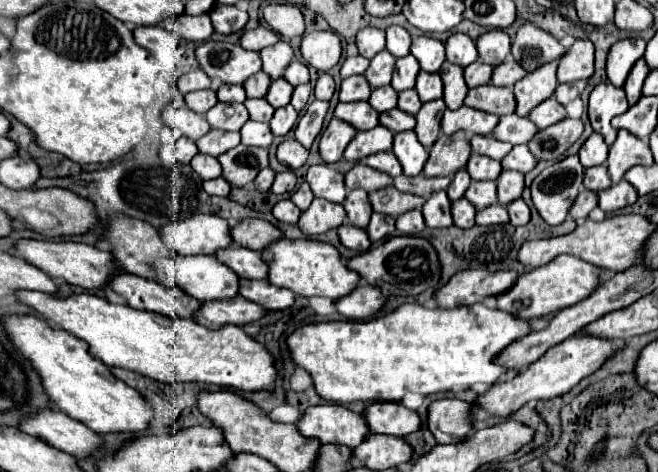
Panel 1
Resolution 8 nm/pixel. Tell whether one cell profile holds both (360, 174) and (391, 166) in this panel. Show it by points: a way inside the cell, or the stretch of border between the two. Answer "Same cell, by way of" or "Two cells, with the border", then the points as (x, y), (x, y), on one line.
Two cells, with the border (360, 161), (362, 162), (362, 164), (370, 166), (370, 168), (375, 168), (380, 172), (385, 172), (388, 176), (391, 176), (393, 179)

